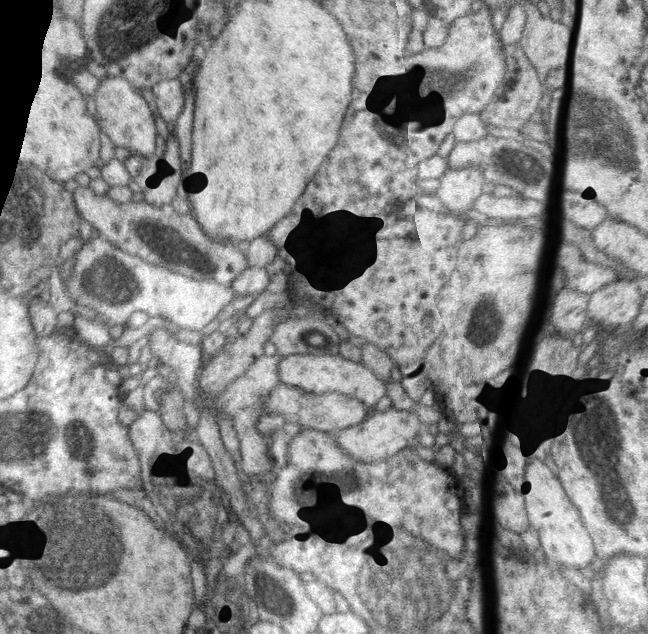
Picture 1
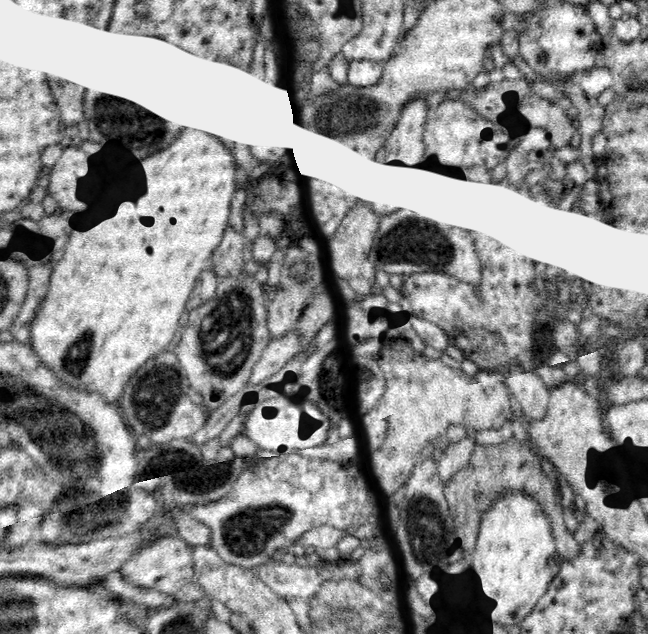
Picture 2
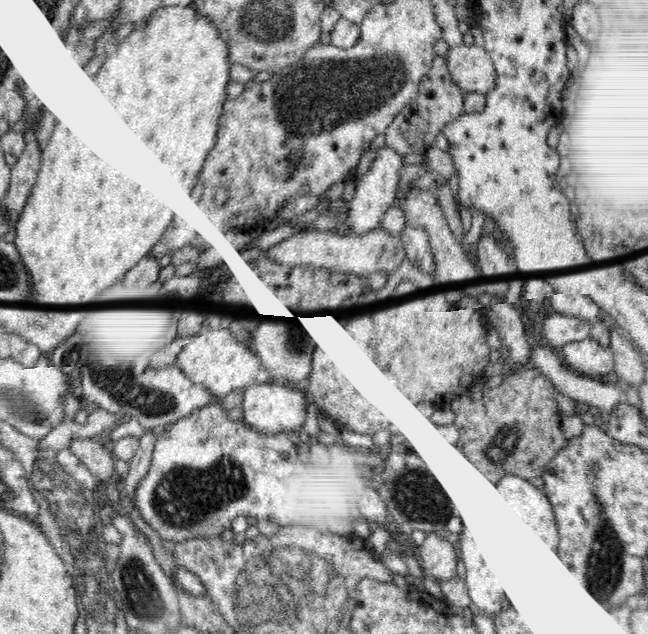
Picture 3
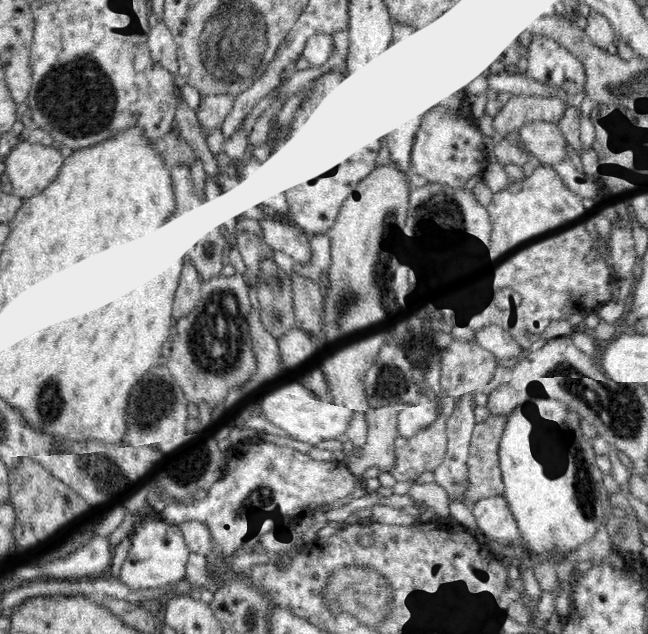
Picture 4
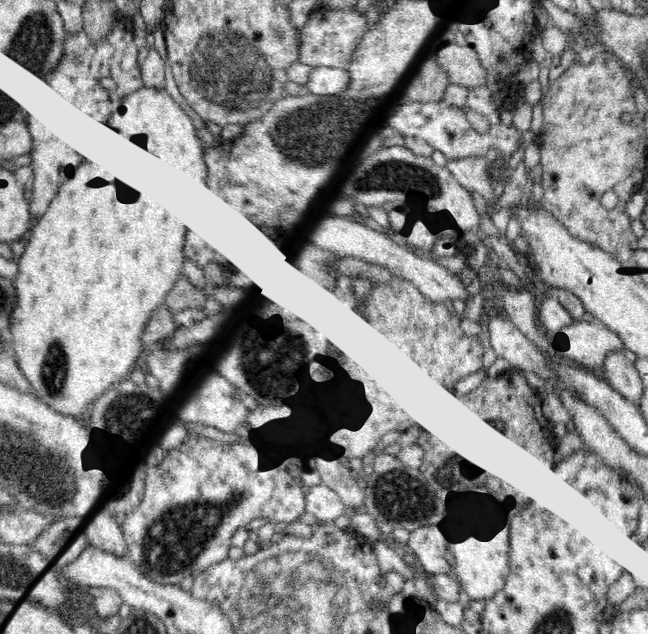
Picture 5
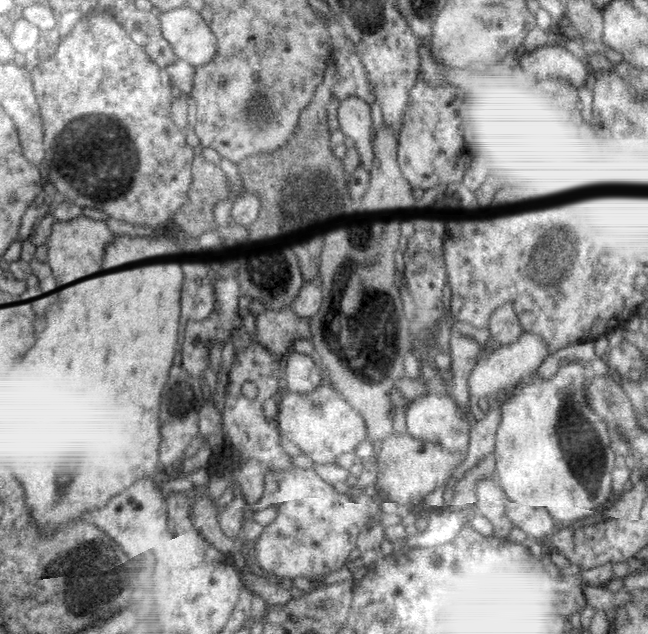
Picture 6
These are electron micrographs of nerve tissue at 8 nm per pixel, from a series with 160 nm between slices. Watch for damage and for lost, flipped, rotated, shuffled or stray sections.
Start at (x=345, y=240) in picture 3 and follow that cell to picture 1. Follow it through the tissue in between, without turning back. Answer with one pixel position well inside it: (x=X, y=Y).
(x=506, y=208)

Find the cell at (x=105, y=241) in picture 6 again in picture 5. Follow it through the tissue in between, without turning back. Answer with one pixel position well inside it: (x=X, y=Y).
(x=2, y=211)

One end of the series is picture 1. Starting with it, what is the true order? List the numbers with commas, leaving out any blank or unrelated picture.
1, 3, 5, 2, 4, 6

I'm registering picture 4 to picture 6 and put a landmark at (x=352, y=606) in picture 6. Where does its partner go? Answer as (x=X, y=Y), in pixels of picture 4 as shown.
(x=297, y=569)

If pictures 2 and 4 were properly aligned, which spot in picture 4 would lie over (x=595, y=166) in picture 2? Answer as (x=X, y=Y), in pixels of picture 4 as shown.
(x=588, y=188)

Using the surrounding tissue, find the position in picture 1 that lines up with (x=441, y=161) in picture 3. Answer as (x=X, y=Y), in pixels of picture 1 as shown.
(x=535, y=129)

